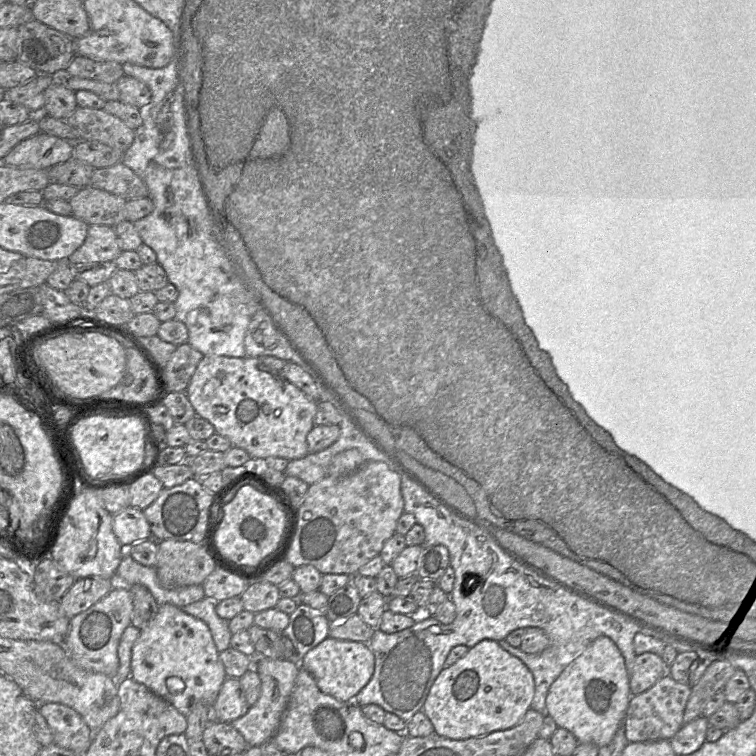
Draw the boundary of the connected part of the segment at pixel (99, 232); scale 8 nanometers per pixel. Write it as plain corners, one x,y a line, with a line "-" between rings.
89,225
85,241
68,258
68,262
72,266
115,262
121,252
114,227

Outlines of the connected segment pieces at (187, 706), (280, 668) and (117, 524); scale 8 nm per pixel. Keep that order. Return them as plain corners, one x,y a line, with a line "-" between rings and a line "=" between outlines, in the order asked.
162,604
159,605
156,616
145,628
139,630
139,637
132,647
130,677
170,703
185,716
198,703
208,703
211,707
227,675
207,624
185,613
179,607
=
256,650
255,654
250,657
252,668
255,669
261,680
260,695
258,700
249,706
246,714
231,722
231,725
244,737
248,747
261,746
271,740
280,725
281,717
299,673
299,664
288,659
272,659
259,655
=
129,506
112,515
113,532
122,545
133,545
136,541
144,541
152,537
143,510

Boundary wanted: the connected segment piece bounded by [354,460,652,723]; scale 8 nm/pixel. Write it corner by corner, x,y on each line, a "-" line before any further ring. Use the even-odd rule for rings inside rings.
395,460
394,469
400,476
404,511
414,515
416,523
423,527
425,544
444,545
449,551
449,565
454,570
450,599
456,607
456,617
450,624
429,617
396,633
375,629
368,641
375,657
374,673
354,697
354,702
361,707
376,704
408,723
423,709
433,683
445,668
447,656
455,646
472,648
483,640
505,640
512,631
530,627
540,628
547,634
549,646
543,652
527,654
519,647
505,643
506,649
517,656
533,675
535,692
530,709
545,713
546,698
552,683
601,636
608,637
618,647
629,679
636,657
634,638
652,627
587,599
544,576
501,548
480,524
462,516
433,496
-
468,574
478,575
475,585
467,586

